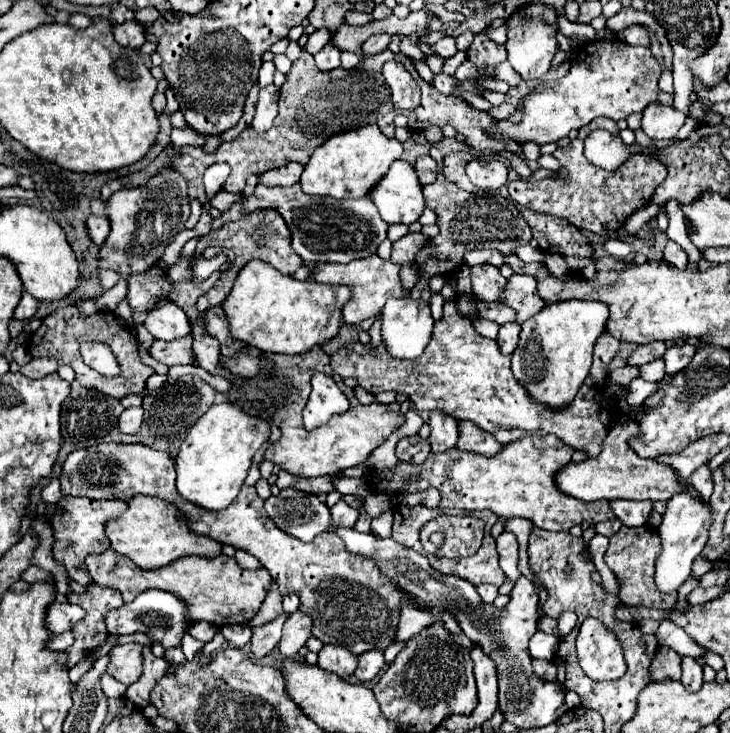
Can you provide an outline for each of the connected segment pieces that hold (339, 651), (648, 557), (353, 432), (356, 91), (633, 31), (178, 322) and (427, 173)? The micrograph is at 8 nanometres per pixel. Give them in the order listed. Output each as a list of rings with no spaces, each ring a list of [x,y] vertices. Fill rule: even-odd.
[[[323,645],[323,649],[319,651],[319,661],[317,665],[329,673],[335,673],[339,677],[349,677],[353,675],[355,667],[357,667],[357,657],[347,651],[345,647],[339,645]]]
[[[621,527],[609,543],[609,549],[605,551],[605,563],[615,573],[615,579],[619,583],[619,599],[627,605],[643,605],[643,607],[657,607],[657,609],[669,609],[675,607],[677,595],[663,595],[661,591],[655,591],[653,587],[653,563],[655,555],[659,553],[659,535],[655,535],[655,529],[643,527]]]
[[[315,345],[311,351],[301,355],[267,355],[271,361],[271,367],[265,373],[255,375],[253,379],[247,379],[247,387],[233,389],[229,395],[231,401],[235,401],[239,407],[243,407],[251,415],[267,415],[271,417],[277,427],[283,431],[283,437],[269,447],[269,455],[265,455],[267,461],[277,463],[283,471],[299,475],[299,477],[321,477],[321,475],[339,475],[343,469],[363,465],[371,451],[377,449],[393,431],[397,431],[405,423],[405,415],[399,411],[399,403],[391,405],[361,405],[351,393],[347,393],[347,386],[343,379],[333,373],[330,367],[330,358],[319,345]],[[315,373],[325,373],[335,379],[335,383],[351,401],[349,411],[343,415],[335,415],[331,423],[315,429],[305,431],[301,421],[301,411],[305,407],[305,397],[311,393],[311,377]],[[237,391],[243,391],[241,399],[237,397]]]
[[[389,49],[371,57],[363,57],[361,63],[349,71],[341,67],[333,71],[319,71],[313,63],[313,55],[303,51],[303,55],[293,63],[291,71],[287,73],[287,81],[283,83],[281,97],[279,97],[279,115],[275,117],[273,127],[267,133],[257,135],[251,127],[247,127],[241,131],[241,135],[235,141],[221,143],[215,153],[207,153],[203,145],[185,145],[181,149],[167,147],[146,169],[150,170],[152,176],[157,176],[163,168],[175,169],[185,177],[189,197],[195,197],[201,203],[205,203],[205,189],[201,181],[203,171],[217,161],[227,161],[231,165],[231,175],[225,181],[223,189],[241,195],[245,187],[245,179],[249,175],[277,169],[291,161],[305,165],[311,153],[315,151],[315,147],[319,147],[327,137],[339,131],[349,131],[361,125],[377,123],[387,137],[393,137],[393,131],[395,131],[393,119],[397,115],[397,109],[391,103],[389,87],[381,75],[381,67],[389,60],[401,63],[404,61],[404,66],[413,76],[415,68],[409,58],[401,53],[395,56]]]
[[[631,25],[625,31],[621,31],[617,37],[623,39],[625,43],[629,43],[629,45],[643,45],[643,47],[651,45],[649,33],[647,33],[647,29],[643,25]]]
[[[169,299],[157,301],[155,307],[151,311],[147,311],[145,327],[153,337],[163,339],[163,341],[171,341],[171,339],[191,333],[187,315]]]
[[[421,155],[417,161],[415,161],[415,171],[417,171],[417,177],[423,185],[427,183],[433,183],[435,177],[437,177],[437,163],[433,161],[431,155]]]

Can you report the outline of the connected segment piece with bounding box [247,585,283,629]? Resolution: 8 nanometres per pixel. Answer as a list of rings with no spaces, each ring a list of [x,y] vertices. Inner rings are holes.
[[[277,585],[275,587],[271,587],[271,593],[267,595],[267,599],[263,601],[263,605],[261,605],[261,609],[259,609],[259,613],[247,623],[251,629],[255,629],[255,627],[263,627],[263,625],[267,625],[269,621],[273,621],[275,617],[279,617],[279,615],[283,615],[283,595],[279,593],[279,589],[277,589]]]

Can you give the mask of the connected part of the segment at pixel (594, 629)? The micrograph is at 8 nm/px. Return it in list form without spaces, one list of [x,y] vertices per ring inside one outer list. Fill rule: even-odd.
[[[585,619],[577,635],[579,665],[591,679],[619,679],[627,667],[619,641],[597,619]]]

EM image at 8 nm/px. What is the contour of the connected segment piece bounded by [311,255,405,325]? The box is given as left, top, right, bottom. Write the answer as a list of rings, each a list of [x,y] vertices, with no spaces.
[[[371,255],[361,261],[351,261],[347,265],[317,265],[311,279],[317,283],[333,283],[333,285],[351,285],[353,287],[353,299],[343,307],[343,321],[349,325],[359,325],[365,319],[373,319],[383,309],[385,301],[391,297],[405,297],[403,283],[399,279],[399,265],[381,259],[379,255]]]

